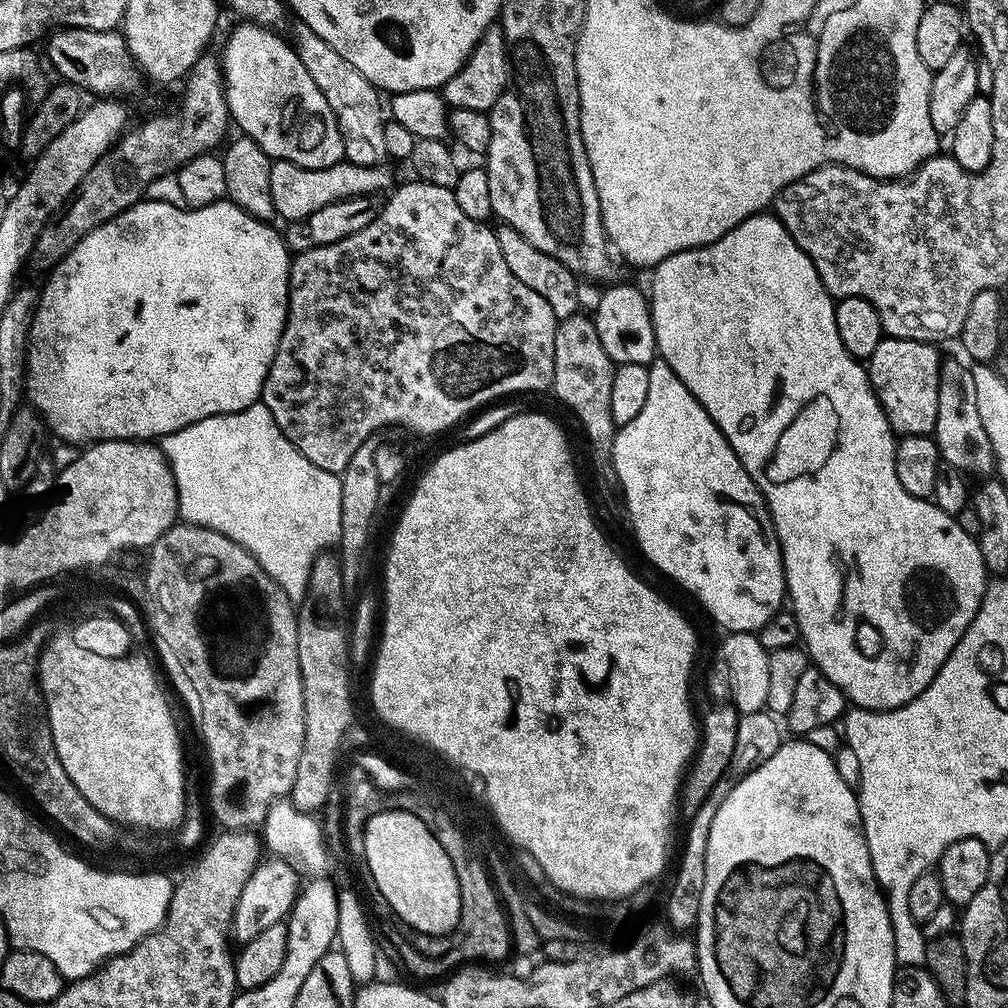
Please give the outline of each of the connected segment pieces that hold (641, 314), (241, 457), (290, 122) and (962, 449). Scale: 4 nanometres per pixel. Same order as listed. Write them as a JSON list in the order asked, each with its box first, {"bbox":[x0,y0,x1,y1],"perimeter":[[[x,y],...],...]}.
[{"bbox":[594,284,657,365],"perimeter":[[[616,284],[608,288],[600,296],[596,304],[594,319],[598,338],[602,342],[602,350],[612,359],[613,365],[646,364],[657,359],[656,335],[652,325],[652,310],[650,300],[632,284]]]},{"bbox":[162,402,342,602],"perimeter":[[[262,402],[251,404],[246,410],[238,410],[221,416],[211,416],[205,420],[187,424],[182,430],[171,432],[170,435],[163,437],[162,447],[164,456],[168,459],[168,463],[172,465],[172,473],[178,490],[179,519],[185,524],[197,524],[210,530],[218,530],[218,534],[226,534],[226,538],[238,542],[255,558],[258,566],[262,566],[262,570],[266,570],[266,574],[270,574],[270,578],[274,578],[274,582],[278,582],[278,586],[282,586],[282,590],[293,602],[303,600],[304,595],[308,592],[308,579],[314,562],[321,552],[329,551],[339,541],[342,534],[342,486],[340,485],[340,476],[335,472],[327,472],[318,466],[314,466],[314,462],[310,462],[310,458],[302,455],[288,441],[286,434],[282,434],[282,430],[278,430],[278,422],[274,422],[274,414],[270,414],[270,410]]]},{"bbox":[222,22,344,168],"perimeter":[[[247,22],[237,25],[229,34],[222,55],[224,93],[231,123],[242,123],[244,108],[249,108],[257,112],[257,116],[249,122],[247,135],[253,138],[288,136],[287,155],[292,158],[300,158],[304,144],[308,144],[308,153],[302,157],[306,168],[325,168],[341,163],[344,160],[342,134],[326,98],[322,98],[322,90],[318,90],[314,78],[306,74],[306,66],[302,66],[295,47],[287,39],[284,41],[279,31]]]},{"bbox":[934,359,996,478],"perimeter":[[[945,359],[940,365],[938,418],[934,439],[944,464],[954,466],[969,477],[988,478],[993,475],[996,455],[990,446],[990,437],[986,435],[986,426],[982,426],[982,417],[978,415],[978,394],[972,368],[963,368],[956,360]]]}]

